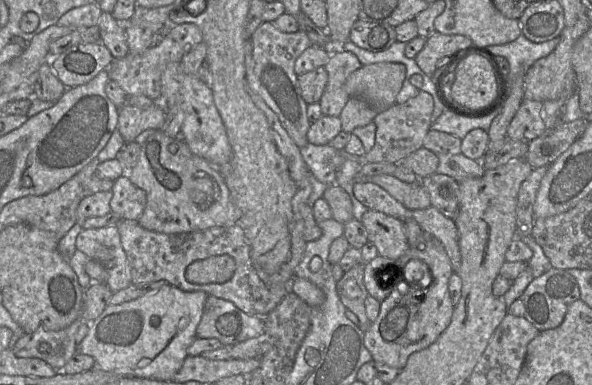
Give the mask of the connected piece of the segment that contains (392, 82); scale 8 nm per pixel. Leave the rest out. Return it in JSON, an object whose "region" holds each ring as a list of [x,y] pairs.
{"region":[[[380,62],[362,66],[346,80],[345,90],[350,97],[367,101],[378,113],[396,104],[406,77],[401,63]]]}

